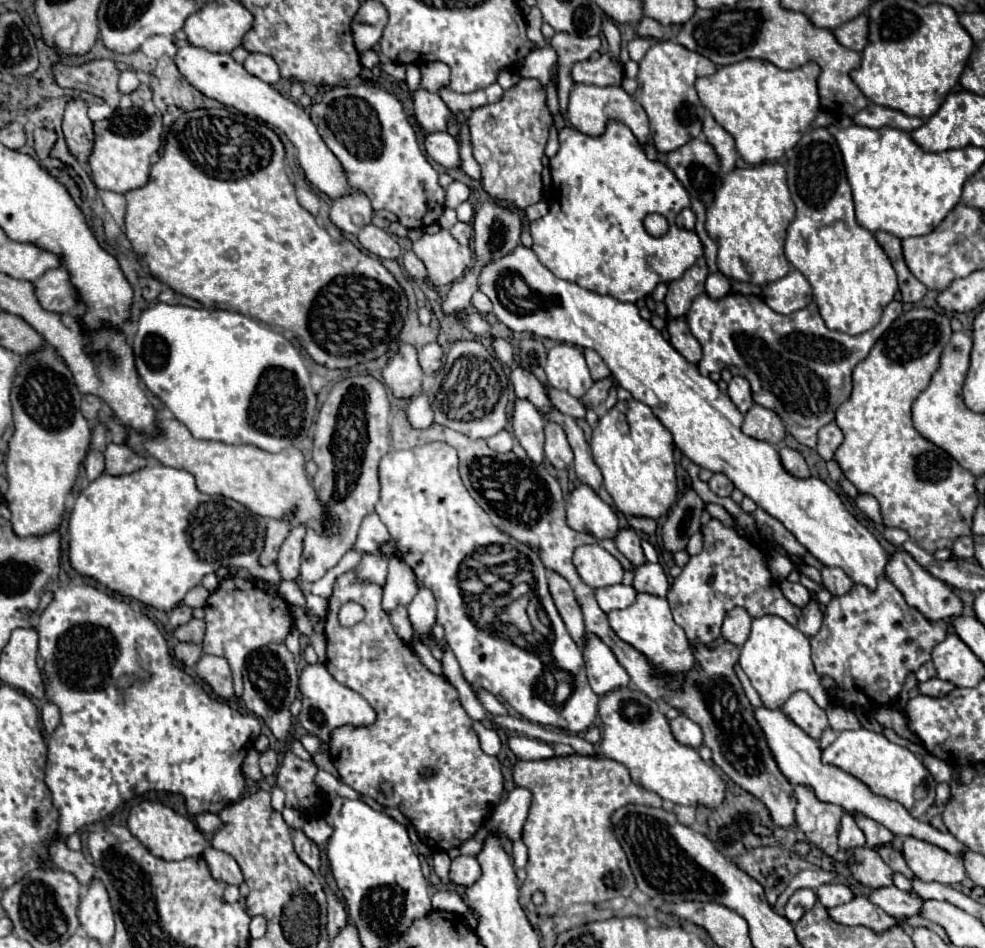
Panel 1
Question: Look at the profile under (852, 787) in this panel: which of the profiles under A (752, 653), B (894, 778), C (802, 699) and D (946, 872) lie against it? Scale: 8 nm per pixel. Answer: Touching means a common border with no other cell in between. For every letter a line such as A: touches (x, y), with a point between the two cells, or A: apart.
A: touches (771, 708)
B: touches (869, 787)
C: touches (798, 726)
D: touches (933, 845)

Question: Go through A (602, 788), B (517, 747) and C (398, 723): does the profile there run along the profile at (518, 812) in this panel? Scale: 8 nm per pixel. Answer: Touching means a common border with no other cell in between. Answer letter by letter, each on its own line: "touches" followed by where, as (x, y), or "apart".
A: touches (529, 806)
B: apart
C: touches (474, 833)

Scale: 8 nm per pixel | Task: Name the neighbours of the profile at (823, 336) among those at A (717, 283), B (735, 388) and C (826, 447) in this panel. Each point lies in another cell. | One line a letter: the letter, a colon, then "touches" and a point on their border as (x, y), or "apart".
A: touches (714, 297)
B: touches (749, 385)
C: touches (819, 429)

